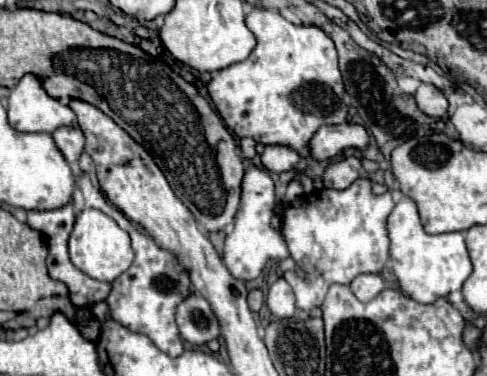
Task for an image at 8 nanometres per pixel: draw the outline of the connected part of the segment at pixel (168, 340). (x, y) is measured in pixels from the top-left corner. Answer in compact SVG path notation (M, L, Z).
M79 175L77 187L83 191L85 207L105 211L109 217L113 217L117 221L117 225L121 229L125 229L129 233L131 245L135 251L135 261L131 263L131 267L111 283L111 291L105 299L105 303L109 305L109 317L119 321L121 325L129 327L131 331L141 331L141 333L149 335L149 339L161 351L165 351L169 357L179 357L185 351L185 345L183 345L183 339L181 339L177 323L175 323L175 309L183 299L187 299L191 295L189 271L177 261L177 257L171 251L161 249L149 233L139 231L139 227L133 221L129 221L117 207L113 207L105 199L105 195L91 185L91 181L87 177Z

